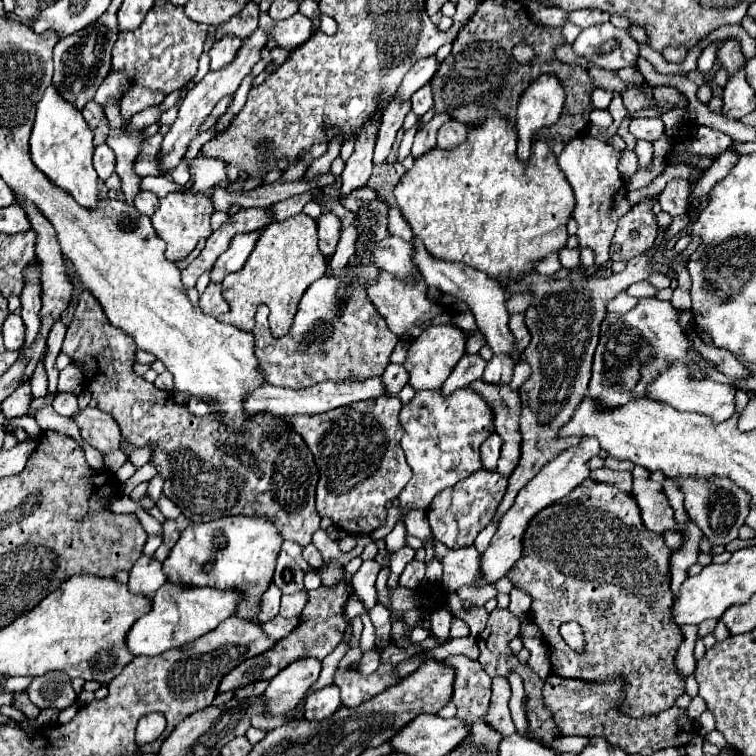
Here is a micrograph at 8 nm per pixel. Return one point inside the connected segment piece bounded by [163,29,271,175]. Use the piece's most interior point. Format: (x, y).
(199, 102)

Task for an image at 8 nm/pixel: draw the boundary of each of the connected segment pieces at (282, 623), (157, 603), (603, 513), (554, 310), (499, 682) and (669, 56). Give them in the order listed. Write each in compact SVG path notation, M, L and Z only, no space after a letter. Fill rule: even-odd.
M279 615L279 617L275 617L275 621L269 621L267 625L261 625L261 627L263 627L263 631L267 635L271 635L275 639L283 639L283 637L287 637L289 633L293 633L299 627L301 619L303 619L301 615L293 617L293 619L285 619L285 617Z
M165 583L153 595L153 607L147 615L135 621L127 633L127 647L135 655L161 655L167 649L181 647L213 631L221 621L233 617L237 605L243 601L243 593L237 589L215 589L215 587L193 587Z
M585 479L579 487L575 487L569 495L565 495L561 501L557 501L555 505L549 505L547 509L543 509L543 513L537 513L535 519L531 519L531 525L527 527L525 539L523 539L523 557L517 561L515 569L511 569L511 573L507 573L507 577L513 581L515 587L525 589L531 597L533 597L533 605L531 605L531 617L533 623L543 631L545 643L549 647L549 659L551 659L551 669L555 675L559 677L567 677L567 679L581 679L581 681L591 681L591 683L609 683L615 679L623 679L623 699L617 701L617 709L623 715L641 719L641 717L649 717L649 715L657 715L659 711L665 711L669 707L675 705L675 699L679 695L685 693L685 681L681 677L675 677L675 665L673 665L673 657L675 657L675 649L681 645L683 641L683 633L679 629L679 625L671 619L671 605L673 605L673 593L671 593L671 571L669 571L669 559L671 559L671 551L667 549L665 541L661 535L649 531L639 515L639 505L633 499L631 493L625 493L613 485L607 483L597 483L593 479ZM567 621L577 621L583 631L585 631L585 641L587 641L587 651L581 655L577 651L573 651L563 637L559 635L559 627Z
M639 255L627 261L621 273L613 273L611 277L587 277L585 267L573 267L569 277L553 279L529 271L519 279L509 279L505 285L507 293L533 293L533 299L525 311L525 325L531 335L531 343L523 351L523 359L531 367L531 377L521 385L521 459L515 473L509 477L509 487L503 501L497 507L493 517L495 523L511 509L517 493L563 449L576 446L573 438L559 437L559 429L571 421L577 405L583 401L587 393L587 383L591 379L591 363L593 353L599 341L599 327L607 315L607 303L621 291L625 291L631 283L649 279L651 273L665 273L675 279L677 269L669 265L667 271L659 271L651 263L651 255Z
M495 677L493 679L491 707L485 713L485 719L487 719L487 725L493 727L501 735L513 735L515 733L515 725L513 725L511 713L509 713L509 697L511 697L511 687L509 687L507 679Z
M681 45L681 47L667 47L667 49L661 51L661 55L667 61L671 61L671 63L681 63L685 59L685 55L687 55L687 47L685 45Z

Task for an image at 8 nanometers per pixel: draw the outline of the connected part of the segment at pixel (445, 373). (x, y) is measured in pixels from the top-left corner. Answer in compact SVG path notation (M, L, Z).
M435 325L425 329L419 339L413 341L407 361L405 361L405 369L411 373L409 383L421 391L421 389L439 389L439 385L443 385L443 381L451 375L455 363L465 355L465 333L463 329L455 327L455 325Z

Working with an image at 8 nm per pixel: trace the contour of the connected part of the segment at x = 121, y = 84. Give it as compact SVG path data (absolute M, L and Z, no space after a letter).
M113 71L113 73L103 81L101 89L97 91L95 101L101 105L101 103L103 103L103 101L107 101L107 97L111 97L111 95L121 97L129 87L131 87L129 77L127 77L125 73L121 73L121 71Z

